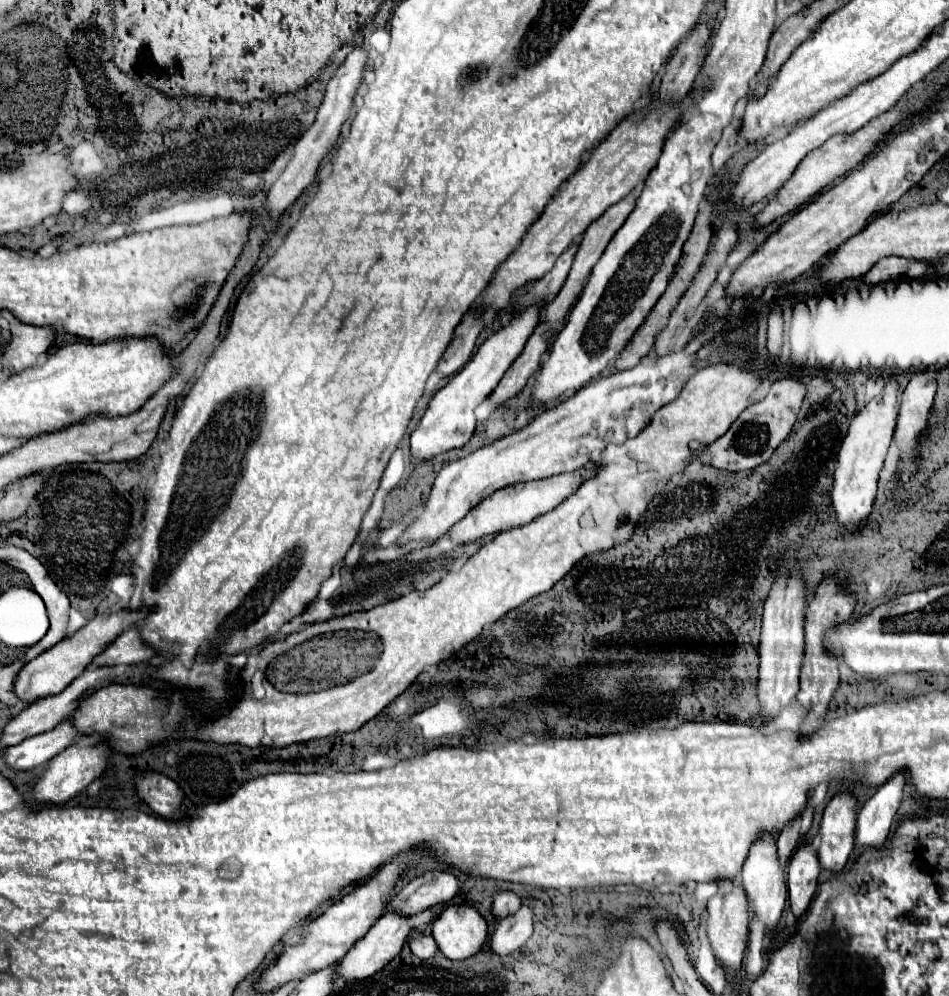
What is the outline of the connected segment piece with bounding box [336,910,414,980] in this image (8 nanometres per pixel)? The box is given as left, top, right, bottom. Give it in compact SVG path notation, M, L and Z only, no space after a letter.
M388 910L382 918L378 918L378 922L368 930L368 934L364 938L360 938L352 950L342 958L340 966L338 966L338 976L348 980L348 978L356 978L356 980L362 980L362 978L368 978L376 972L380 972L392 958L396 958L402 950L402 946L408 942L410 934L412 934L412 926L408 924L410 916L402 914L400 910Z

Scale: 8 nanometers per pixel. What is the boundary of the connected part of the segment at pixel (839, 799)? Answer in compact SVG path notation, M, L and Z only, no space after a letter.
M848 792L834 796L820 824L820 846L816 850L822 870L840 874L854 850L854 826L856 826L856 798Z

